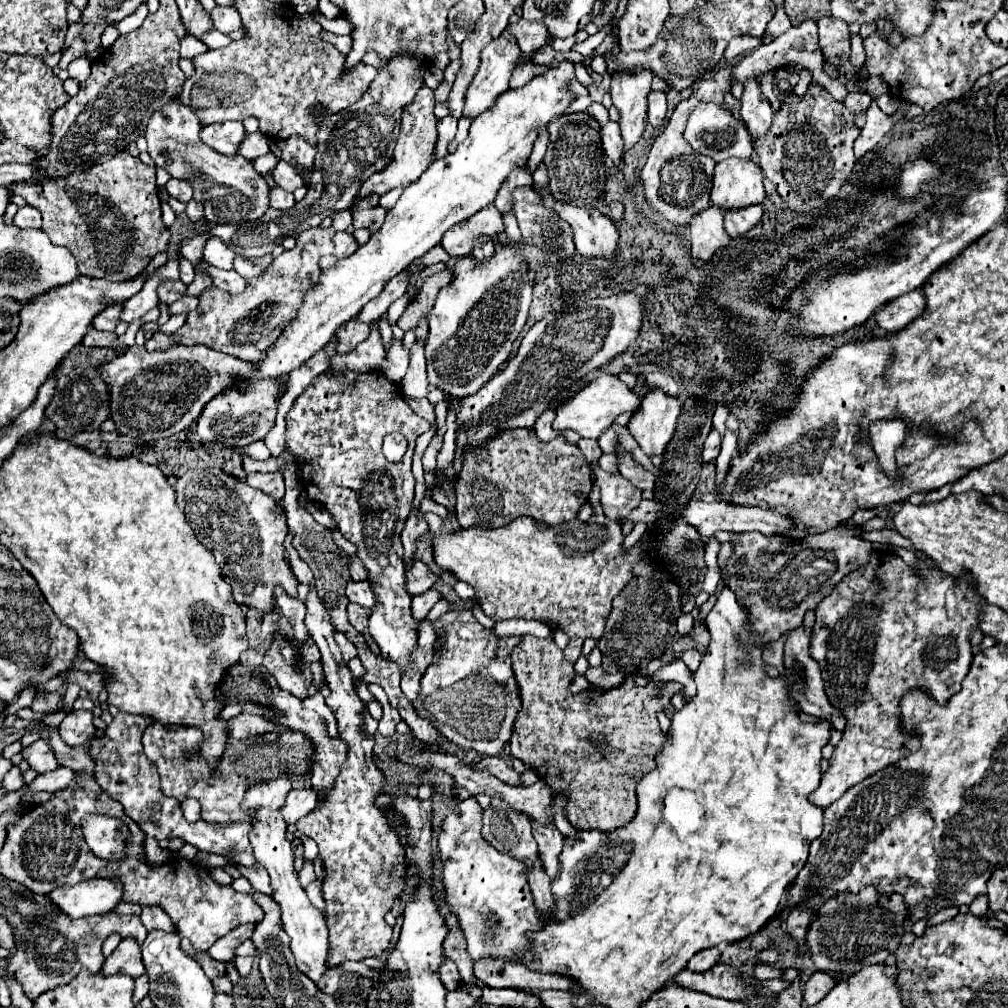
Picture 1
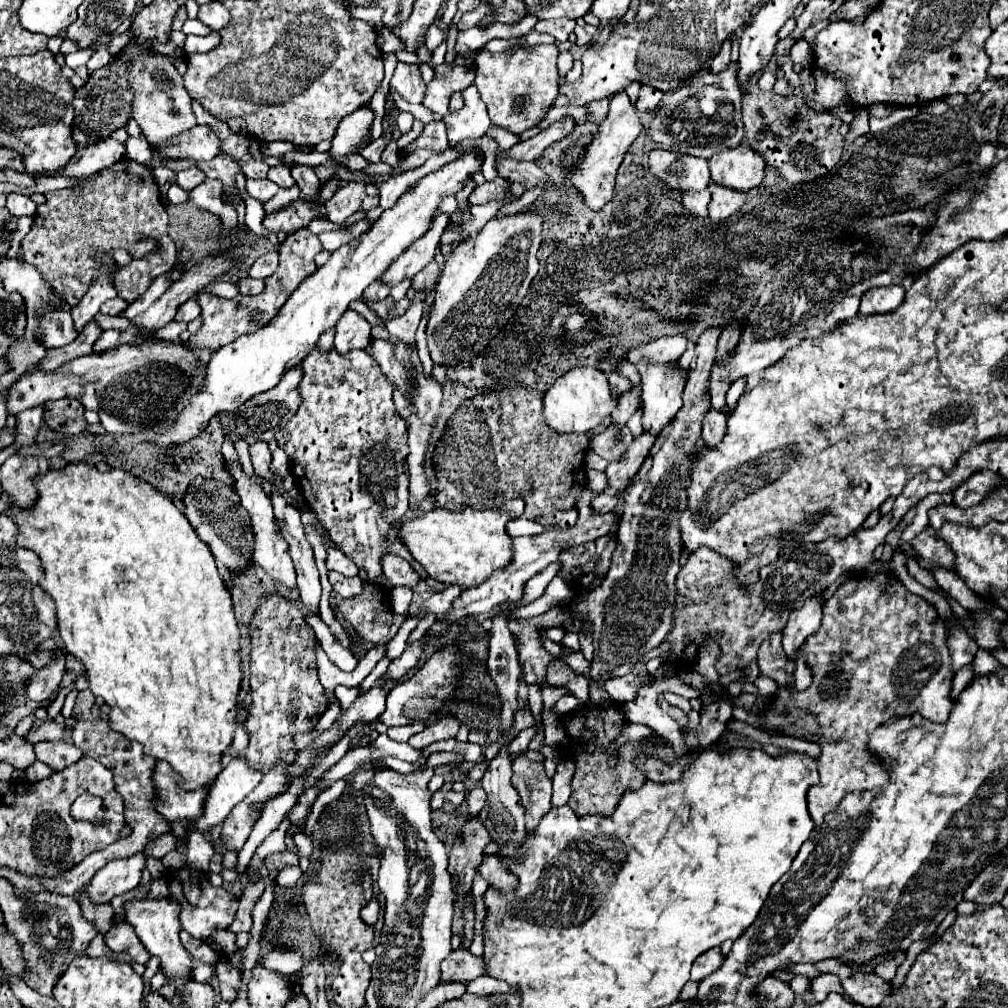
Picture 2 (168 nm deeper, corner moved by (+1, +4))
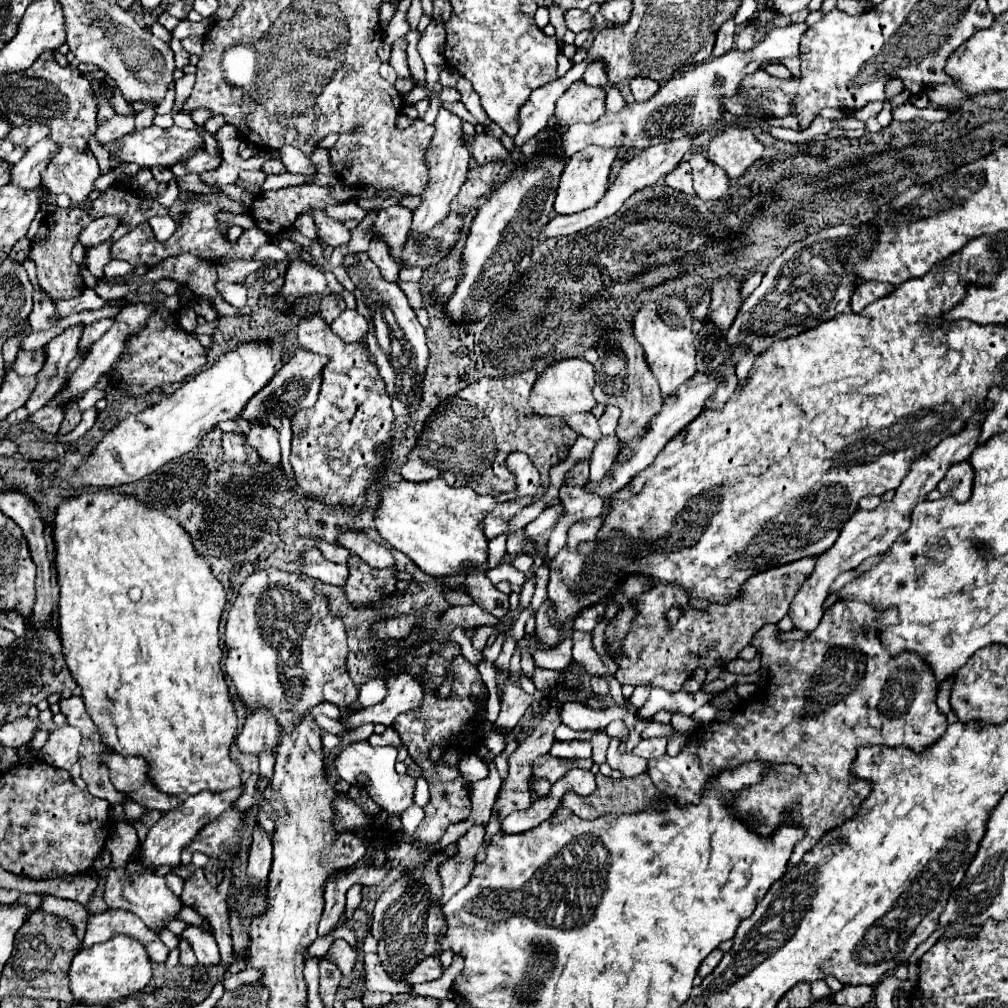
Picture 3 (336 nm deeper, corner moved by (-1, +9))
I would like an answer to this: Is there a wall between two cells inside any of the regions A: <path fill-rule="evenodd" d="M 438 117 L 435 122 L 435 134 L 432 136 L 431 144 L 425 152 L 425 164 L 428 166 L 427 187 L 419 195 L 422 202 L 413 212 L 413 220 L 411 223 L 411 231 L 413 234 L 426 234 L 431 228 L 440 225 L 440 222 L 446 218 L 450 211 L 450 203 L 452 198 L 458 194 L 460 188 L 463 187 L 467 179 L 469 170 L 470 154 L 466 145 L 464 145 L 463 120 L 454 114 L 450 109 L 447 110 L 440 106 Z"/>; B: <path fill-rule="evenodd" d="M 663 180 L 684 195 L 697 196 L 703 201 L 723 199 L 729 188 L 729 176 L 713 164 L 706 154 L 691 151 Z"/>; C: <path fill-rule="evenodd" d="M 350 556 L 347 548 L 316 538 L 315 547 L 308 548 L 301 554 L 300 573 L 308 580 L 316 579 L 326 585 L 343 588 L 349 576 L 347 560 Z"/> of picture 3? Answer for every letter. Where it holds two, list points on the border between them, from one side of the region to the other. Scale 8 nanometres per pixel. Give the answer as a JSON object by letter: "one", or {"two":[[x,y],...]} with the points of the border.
{"A":"one","B":{"two":[[687,158],[692,187],[697,195]]},"C":{"two":[[315,546],[326,559],[335,563],[346,563]]}}

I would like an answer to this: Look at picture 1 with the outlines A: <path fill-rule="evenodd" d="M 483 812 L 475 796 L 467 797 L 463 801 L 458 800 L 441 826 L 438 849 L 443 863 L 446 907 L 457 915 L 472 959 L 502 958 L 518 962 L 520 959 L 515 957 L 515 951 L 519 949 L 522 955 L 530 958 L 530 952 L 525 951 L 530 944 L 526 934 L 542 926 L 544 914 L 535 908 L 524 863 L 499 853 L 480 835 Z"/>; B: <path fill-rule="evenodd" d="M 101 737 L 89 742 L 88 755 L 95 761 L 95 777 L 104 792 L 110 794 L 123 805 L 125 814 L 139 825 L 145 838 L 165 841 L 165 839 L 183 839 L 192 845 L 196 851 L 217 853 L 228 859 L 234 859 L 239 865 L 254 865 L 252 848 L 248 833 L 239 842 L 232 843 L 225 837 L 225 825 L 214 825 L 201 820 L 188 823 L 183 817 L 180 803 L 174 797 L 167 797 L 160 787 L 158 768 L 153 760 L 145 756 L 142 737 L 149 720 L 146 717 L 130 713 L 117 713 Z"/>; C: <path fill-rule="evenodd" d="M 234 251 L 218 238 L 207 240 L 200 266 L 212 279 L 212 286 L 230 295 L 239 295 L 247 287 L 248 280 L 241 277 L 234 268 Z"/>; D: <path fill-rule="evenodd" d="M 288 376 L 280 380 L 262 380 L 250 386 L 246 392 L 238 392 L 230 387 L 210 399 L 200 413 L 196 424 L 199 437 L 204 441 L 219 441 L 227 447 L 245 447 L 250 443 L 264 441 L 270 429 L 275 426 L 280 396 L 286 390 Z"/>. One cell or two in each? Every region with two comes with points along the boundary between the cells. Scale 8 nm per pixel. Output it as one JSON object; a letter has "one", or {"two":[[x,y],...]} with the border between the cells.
{"A":"one","B":"one","C":{"two":[[202,260],[215,267],[232,269]]},"D":"one"}

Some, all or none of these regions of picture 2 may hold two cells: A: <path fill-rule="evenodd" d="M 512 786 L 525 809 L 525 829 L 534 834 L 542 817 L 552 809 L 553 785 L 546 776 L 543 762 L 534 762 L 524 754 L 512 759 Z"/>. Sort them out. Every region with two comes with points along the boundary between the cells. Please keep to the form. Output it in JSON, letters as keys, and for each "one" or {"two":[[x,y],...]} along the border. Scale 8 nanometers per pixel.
{"A":"one"}

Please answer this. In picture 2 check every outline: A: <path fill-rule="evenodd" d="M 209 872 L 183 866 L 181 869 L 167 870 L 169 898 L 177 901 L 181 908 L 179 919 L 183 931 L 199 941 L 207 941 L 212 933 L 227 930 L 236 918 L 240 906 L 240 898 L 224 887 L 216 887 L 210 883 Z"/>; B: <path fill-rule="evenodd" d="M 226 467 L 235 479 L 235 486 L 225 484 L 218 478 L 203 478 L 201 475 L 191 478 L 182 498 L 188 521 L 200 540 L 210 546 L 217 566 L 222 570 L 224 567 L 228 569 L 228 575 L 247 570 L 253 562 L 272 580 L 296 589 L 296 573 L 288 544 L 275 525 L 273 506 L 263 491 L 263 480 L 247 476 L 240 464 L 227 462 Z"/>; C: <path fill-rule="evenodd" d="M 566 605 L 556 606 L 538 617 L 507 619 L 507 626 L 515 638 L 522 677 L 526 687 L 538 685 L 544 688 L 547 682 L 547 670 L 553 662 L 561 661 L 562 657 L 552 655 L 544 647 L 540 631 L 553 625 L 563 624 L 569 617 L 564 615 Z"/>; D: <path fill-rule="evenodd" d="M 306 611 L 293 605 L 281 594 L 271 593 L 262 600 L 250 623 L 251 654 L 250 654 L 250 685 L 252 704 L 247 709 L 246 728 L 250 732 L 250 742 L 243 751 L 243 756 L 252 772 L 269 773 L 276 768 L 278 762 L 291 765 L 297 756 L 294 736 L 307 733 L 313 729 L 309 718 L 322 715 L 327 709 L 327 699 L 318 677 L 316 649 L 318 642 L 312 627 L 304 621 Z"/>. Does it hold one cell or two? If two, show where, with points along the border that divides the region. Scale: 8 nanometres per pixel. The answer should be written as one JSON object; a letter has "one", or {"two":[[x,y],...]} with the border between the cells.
{"A":"one","B":{"two":[[235,486],[234,491],[241,506],[249,514],[253,529],[253,561]]},"C":"one","D":"one"}

